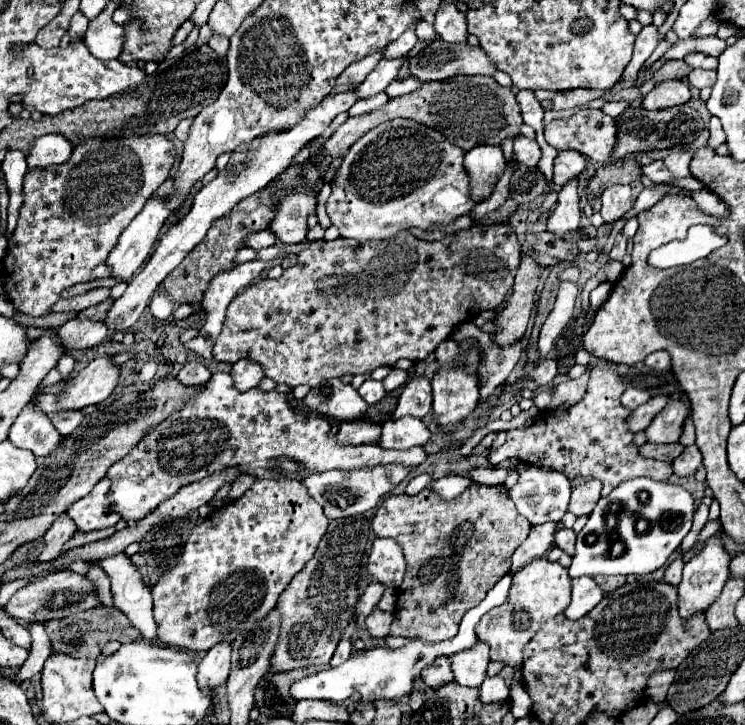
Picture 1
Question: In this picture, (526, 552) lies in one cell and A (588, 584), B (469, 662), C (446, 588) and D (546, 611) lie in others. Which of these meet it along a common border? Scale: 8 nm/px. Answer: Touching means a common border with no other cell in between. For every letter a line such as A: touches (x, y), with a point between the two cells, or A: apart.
A: apart
B: apart
C: touches (516, 549)
D: touches (526, 564)

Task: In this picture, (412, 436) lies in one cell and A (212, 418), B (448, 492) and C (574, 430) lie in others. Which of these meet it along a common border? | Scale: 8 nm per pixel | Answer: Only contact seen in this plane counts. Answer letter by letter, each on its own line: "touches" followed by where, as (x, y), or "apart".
A: touches (398, 448)
B: apart
C: apart

